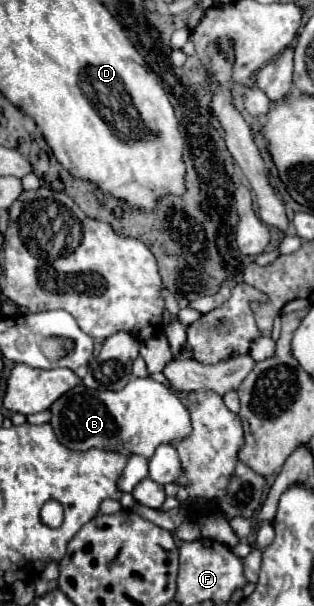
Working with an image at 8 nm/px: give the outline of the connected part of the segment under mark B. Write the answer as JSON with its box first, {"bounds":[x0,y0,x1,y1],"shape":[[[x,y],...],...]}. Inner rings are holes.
{"bounds":[50,378,190,458],"shape":[[[132,378],[122,390],[90,390],[82,382],[62,394],[50,406],[50,426],[68,450],[112,450],[150,458],[160,444],[170,444],[190,432],[190,414],[180,398],[164,384],[146,378]]]}

